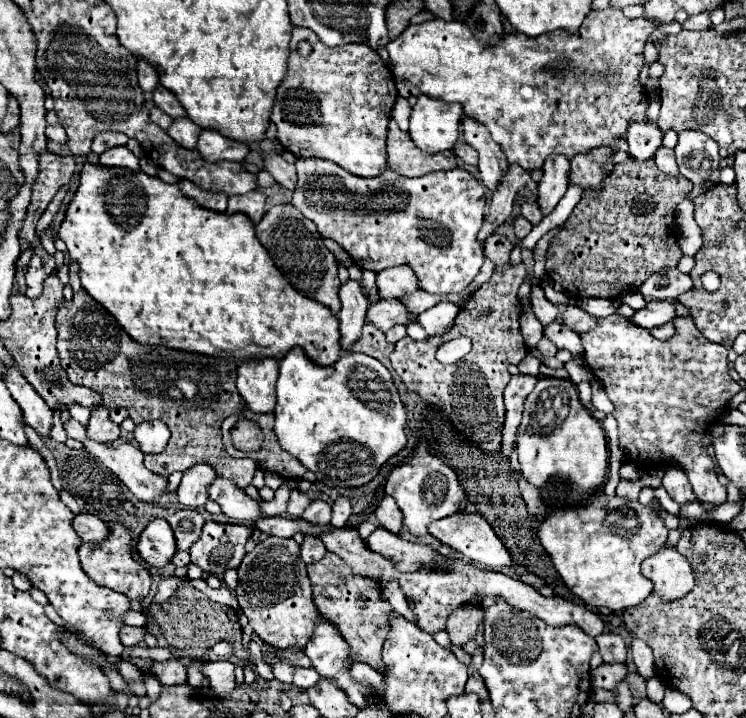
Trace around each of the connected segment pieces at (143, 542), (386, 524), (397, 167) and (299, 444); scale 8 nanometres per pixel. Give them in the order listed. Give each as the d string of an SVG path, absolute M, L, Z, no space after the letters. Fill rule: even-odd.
M152 520L142 530L136 544L136 552L148 566L166 566L176 552L176 544L172 544L170 524L166 520Z
M384 496L384 500L380 502L380 506L376 508L374 514L382 528L386 528L388 532L398 534L398 536L402 534L402 512L390 496Z
M390 122L388 130L388 166L400 176L424 176L436 170L452 170L458 166L458 158L440 152L436 156L428 156L420 152L412 142L408 132L402 132L396 122Z
M292 348L280 360L280 376L276 384L276 424L274 432L280 446L298 458L310 472L316 474L318 482L338 488L358 488L372 482L384 462L396 456L406 446L406 410L392 382L388 368L372 356L358 352L344 352L334 366L320 368L304 356L302 348Z

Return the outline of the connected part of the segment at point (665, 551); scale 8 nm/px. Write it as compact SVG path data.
M664 546L658 554L642 562L642 574L652 580L654 592L664 602L674 602L684 598L694 588L694 576L688 560L672 548Z

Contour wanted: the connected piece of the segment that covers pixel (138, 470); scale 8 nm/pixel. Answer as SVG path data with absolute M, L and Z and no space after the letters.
M70 418L68 422L64 422L64 430L66 430L68 438L74 438L74 440L82 442L84 450L86 450L90 456L94 456L96 460L100 460L114 476L118 476L118 480L124 482L124 484L128 486L128 490L130 490L138 500L150 502L150 500L154 500L156 496L162 496L162 494L164 494L164 490L166 490L166 486L168 486L168 480L166 480L164 476L160 476L160 474L150 472L150 470L144 466L144 454L142 454L136 446L132 446L132 444L112 446L112 444L94 442L94 440L90 440L90 438L86 436L86 428L84 428L82 424L78 424L76 420L72 420L72 418Z

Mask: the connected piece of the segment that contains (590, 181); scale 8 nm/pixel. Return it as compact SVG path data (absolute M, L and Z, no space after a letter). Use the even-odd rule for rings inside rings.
M596 152L596 156L576 156L572 160L572 170L570 170L570 182L578 184L582 188L600 188L602 180L606 178L602 172L602 164L612 158L612 152Z

